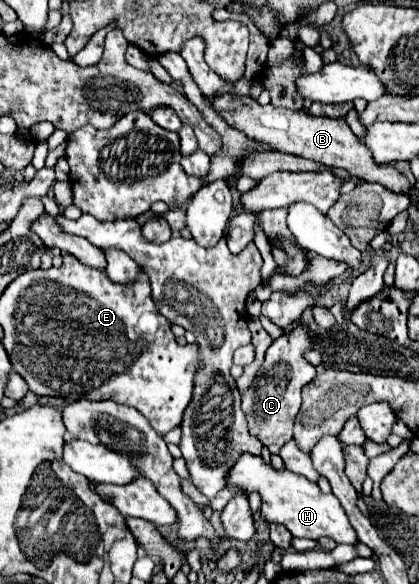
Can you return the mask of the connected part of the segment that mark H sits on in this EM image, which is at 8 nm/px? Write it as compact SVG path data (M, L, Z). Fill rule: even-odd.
M243 453L239 461L229 469L225 477L227 489L241 489L241 495L259 493L261 495L261 517L267 523L285 525L293 537L307 537L307 539L321 539L331 537L337 543L357 543L357 533L351 527L345 509L341 507L339 499L335 495L325 495L321 489L311 483L307 477L287 471L287 469L275 469L273 465L265 463L261 455Z

